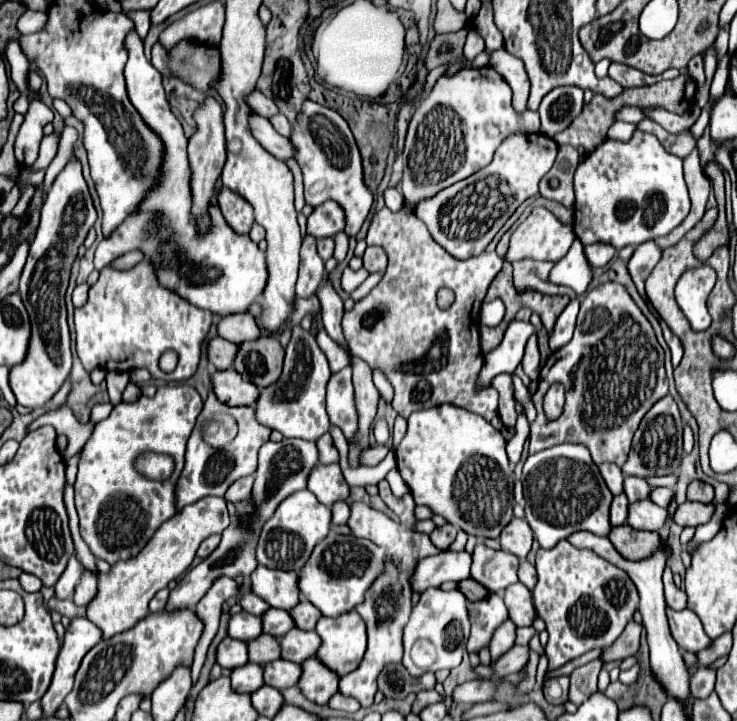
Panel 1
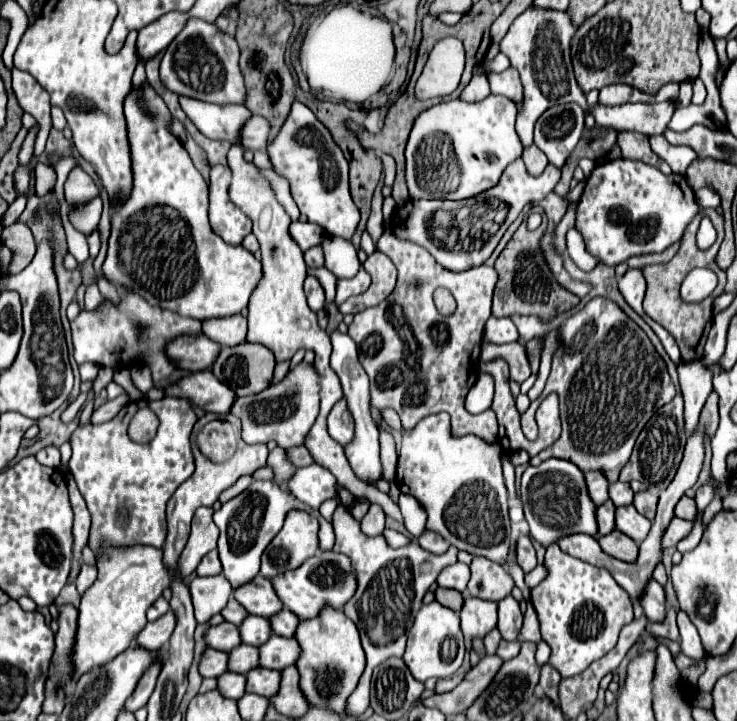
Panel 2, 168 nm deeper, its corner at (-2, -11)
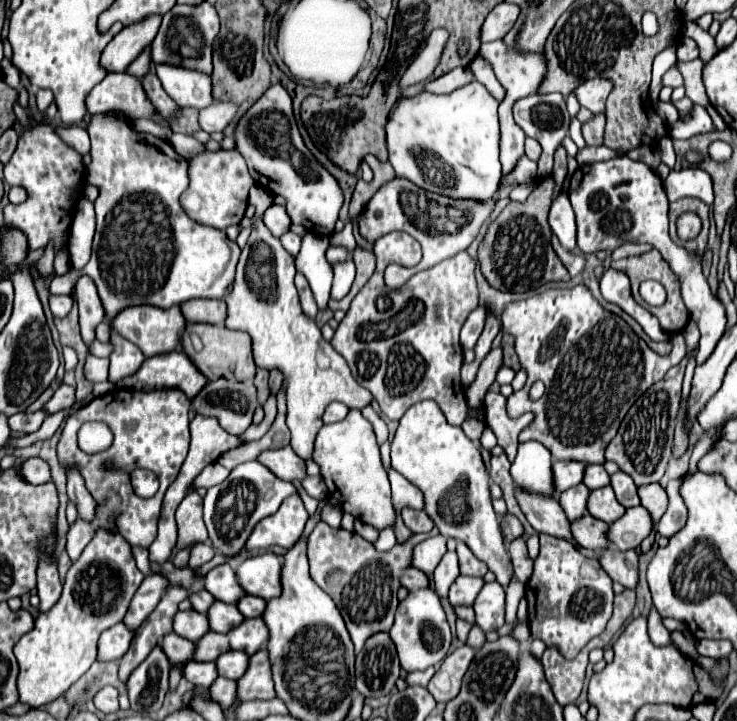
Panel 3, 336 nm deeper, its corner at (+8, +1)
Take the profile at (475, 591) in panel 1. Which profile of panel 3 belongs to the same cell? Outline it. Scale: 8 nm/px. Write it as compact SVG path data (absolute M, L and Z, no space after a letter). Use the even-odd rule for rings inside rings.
M409 566L409 568L405 568L405 570L401 572L399 582L401 582L401 586L403 586L403 588L407 588L407 590L419 590L419 588L429 586L427 576L425 576L421 570L413 568L413 566Z

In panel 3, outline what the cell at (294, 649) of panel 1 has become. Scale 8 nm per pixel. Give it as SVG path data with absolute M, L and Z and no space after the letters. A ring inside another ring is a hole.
M261 618L243 620L239 626L235 626L227 632L231 650L241 650L247 654L257 652L265 644L265 636L267 636L265 622Z

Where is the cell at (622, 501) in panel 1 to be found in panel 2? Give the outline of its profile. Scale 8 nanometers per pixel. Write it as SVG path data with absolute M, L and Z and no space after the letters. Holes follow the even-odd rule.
M607 500L607 504L599 506L599 536L607 536L615 530L615 504Z

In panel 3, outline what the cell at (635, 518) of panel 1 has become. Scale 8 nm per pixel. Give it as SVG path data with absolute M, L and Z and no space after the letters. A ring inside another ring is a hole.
M603 486L589 494L587 512L593 518L611 524L613 520L617 520L617 516L621 516L621 512L625 512L625 508L621 508L621 504L617 504L617 498L613 496L613 488Z

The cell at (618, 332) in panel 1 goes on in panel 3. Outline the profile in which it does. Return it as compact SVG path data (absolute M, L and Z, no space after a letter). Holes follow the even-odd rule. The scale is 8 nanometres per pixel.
M583 284L565 290L547 290L539 296L511 302L503 308L501 322L503 330L514 336L515 352L521 368L527 372L525 386L507 398L507 412L513 418L523 412L535 414L533 422L519 434L519 442L541 442L553 460L603 464L603 452L637 396L661 380L665 372L685 356L681 333L672 335L671 352L661 356L653 352L625 320L607 312ZM561 332L565 342L563 354ZM561 356L565 370L557 370L561 368ZM535 380L545 384L545 394L533 402L529 388Z

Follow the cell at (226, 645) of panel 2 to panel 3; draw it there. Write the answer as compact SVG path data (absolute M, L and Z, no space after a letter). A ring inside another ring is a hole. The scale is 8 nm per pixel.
M185 610L185 612L177 612L173 616L173 632L179 634L181 638L187 638L187 640L195 642L205 632L209 632L209 624L205 620L205 614L199 614L199 612L193 612L193 610Z

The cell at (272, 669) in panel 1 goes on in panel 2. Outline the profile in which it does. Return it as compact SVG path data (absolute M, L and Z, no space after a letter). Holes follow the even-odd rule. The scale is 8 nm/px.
M255 668L247 674L247 692L269 698L269 696L277 696L279 686L281 686L281 672Z

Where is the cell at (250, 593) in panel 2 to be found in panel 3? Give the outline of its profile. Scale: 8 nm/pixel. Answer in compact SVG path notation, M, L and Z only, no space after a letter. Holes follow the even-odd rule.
M221 564L221 566L213 568L211 572L207 572L205 590L215 600L221 600L225 604L235 604L241 598L241 594L245 594L245 592L241 592L237 578L233 576L231 564Z

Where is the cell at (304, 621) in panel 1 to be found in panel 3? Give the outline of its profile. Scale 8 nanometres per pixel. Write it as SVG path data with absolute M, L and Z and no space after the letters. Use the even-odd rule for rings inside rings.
M245 594L239 598L239 602L235 606L245 618L257 618L257 616L261 616L261 608L265 608L265 600Z

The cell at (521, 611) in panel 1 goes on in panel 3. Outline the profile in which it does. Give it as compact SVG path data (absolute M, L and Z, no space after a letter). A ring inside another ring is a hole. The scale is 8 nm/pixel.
M487 582L473 602L475 626L483 632L497 630L505 624L505 590L497 582Z

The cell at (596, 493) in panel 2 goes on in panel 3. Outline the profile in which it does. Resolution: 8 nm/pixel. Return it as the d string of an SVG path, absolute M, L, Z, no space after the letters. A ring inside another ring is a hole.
M553 462L553 490L559 494L565 488L573 488L573 484L581 484L581 472L585 464L581 462Z

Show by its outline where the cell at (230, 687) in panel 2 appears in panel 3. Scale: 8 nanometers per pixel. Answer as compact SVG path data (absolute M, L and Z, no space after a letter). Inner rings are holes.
M187 662L183 668L183 678L193 686L209 688L209 684L213 684L213 680L217 678L217 668L213 662Z

